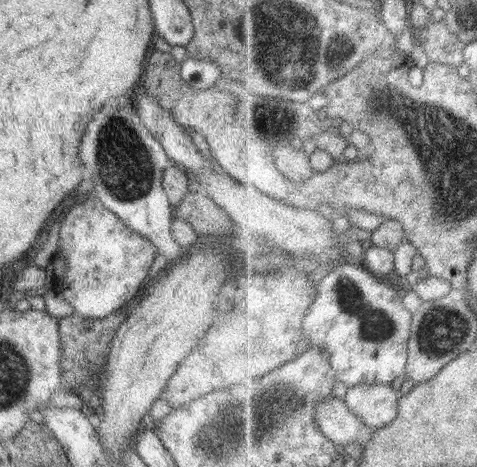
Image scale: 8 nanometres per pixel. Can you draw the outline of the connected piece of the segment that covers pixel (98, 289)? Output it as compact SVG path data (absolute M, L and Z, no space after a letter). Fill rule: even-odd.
M89 195L82 198L80 204L74 204L70 212L58 223L60 226L58 238L58 257L65 260L66 270L64 277L57 282L56 291L74 307L74 314L88 319L101 319L114 314L118 309L130 303L130 299L138 294L138 288L148 284L149 270L152 262L159 253L158 247L150 240L143 238L131 230L116 213L108 210L96 198Z

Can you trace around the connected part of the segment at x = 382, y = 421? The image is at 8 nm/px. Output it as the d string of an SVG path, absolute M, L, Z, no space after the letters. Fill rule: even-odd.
M365 384L350 388L345 398L353 413L360 416L368 428L380 430L399 418L403 393L392 385Z

